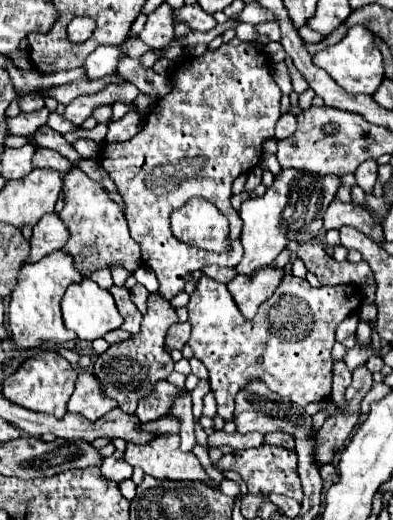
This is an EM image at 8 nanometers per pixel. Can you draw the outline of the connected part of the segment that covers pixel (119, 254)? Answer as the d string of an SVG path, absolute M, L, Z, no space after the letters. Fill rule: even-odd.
M72 169L64 181L64 195L64 209L58 213L58 217L68 227L70 239L66 241L62 251L74 259L78 273L82 277L88 277L92 271L112 269L118 265L134 273L140 267L140 245L130 237L126 217L120 205L108 199L106 189L80 169Z

